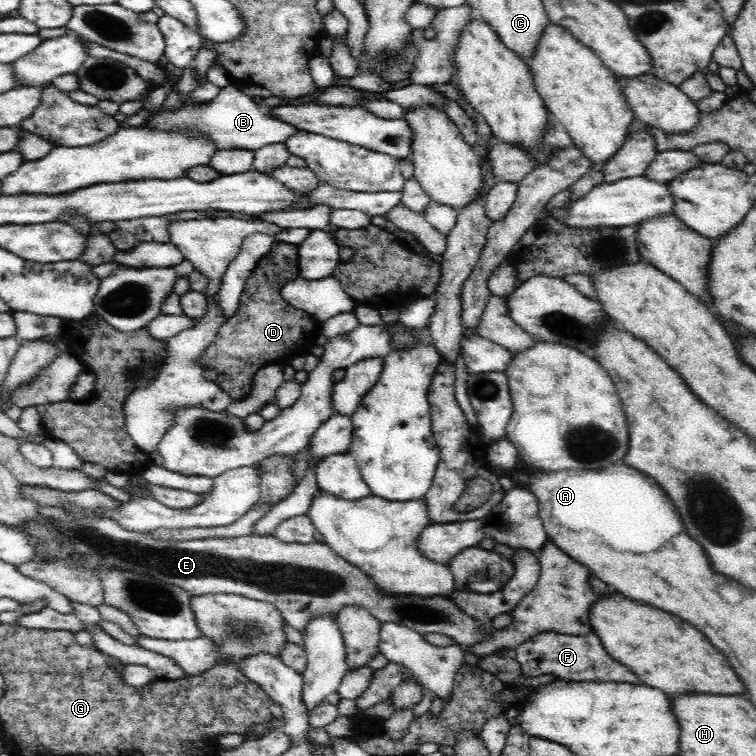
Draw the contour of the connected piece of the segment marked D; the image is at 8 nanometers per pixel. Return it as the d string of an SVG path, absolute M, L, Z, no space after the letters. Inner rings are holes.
M274 241L272 248L252 270L252 276L248 276L236 314L220 325L212 344L198 360L198 365L216 370L215 383L233 401L248 398L253 378L263 366L283 364L295 353L306 351L306 336L311 331L304 328L320 330L320 324L314 318L298 318L281 296L281 288L292 279L299 278L296 252L297 245Z

